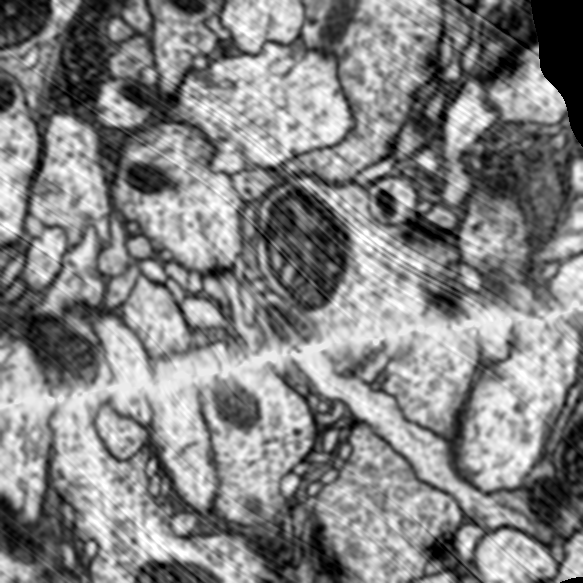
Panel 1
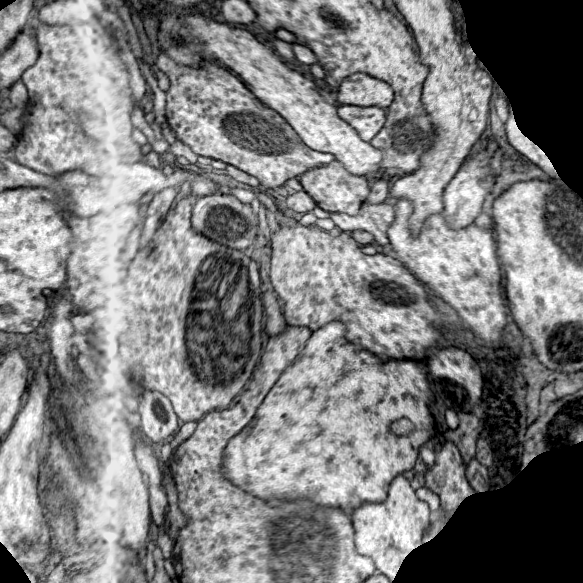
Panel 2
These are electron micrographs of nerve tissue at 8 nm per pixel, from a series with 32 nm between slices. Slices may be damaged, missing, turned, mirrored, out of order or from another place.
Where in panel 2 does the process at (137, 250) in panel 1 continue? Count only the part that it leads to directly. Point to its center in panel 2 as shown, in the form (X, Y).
(362, 237)

